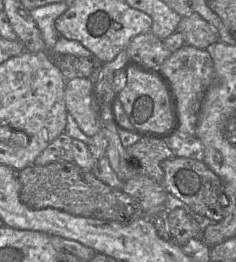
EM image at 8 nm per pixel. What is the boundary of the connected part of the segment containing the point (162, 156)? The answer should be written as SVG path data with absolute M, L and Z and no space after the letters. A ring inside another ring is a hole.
M140 138L135 144L125 149L125 159L128 164L128 159L137 159L139 161L139 169L137 170L140 175L147 176L158 183L162 183L164 173L161 168L161 163L167 159L174 157L173 152L167 146L166 141Z

